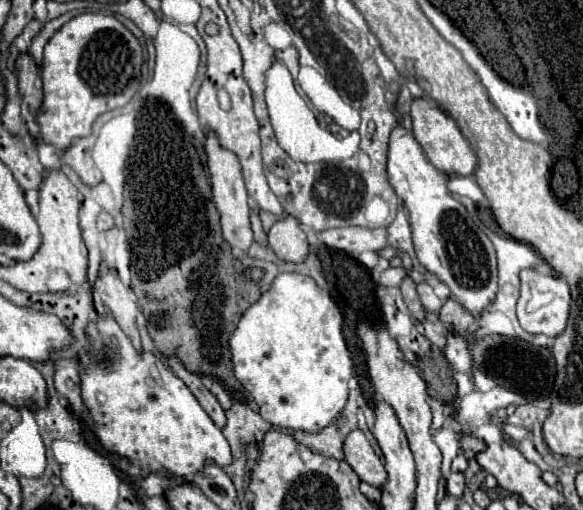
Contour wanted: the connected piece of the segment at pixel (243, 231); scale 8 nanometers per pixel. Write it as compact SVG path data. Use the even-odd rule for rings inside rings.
M207 134L205 138L205 152L207 152L207 164L209 164L211 184L213 184L213 200L221 214L223 238L229 242L231 248L249 250L249 246L253 244L253 232L251 232L251 222L249 222L251 206L249 206L247 190L241 178L241 164L237 162L237 156L233 152L217 146L217 138L213 138L213 134Z

